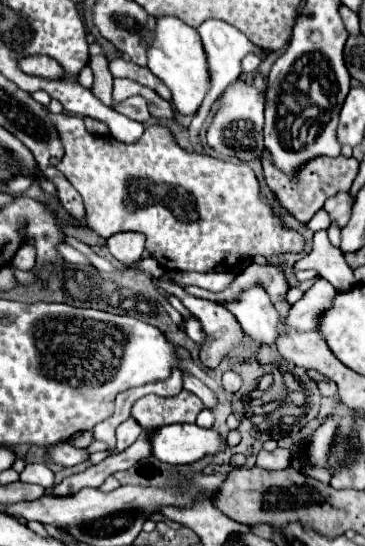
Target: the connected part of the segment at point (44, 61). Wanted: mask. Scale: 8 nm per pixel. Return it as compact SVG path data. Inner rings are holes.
M48 55L22 57L18 61L18 67L20 67L20 71L34 75L34 77L44 77L44 79L64 79L66 77L60 63Z

